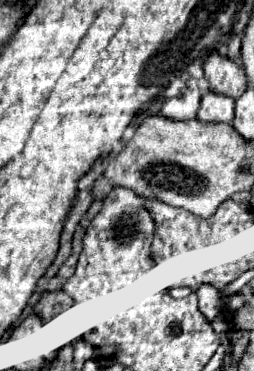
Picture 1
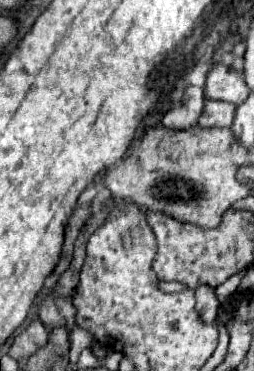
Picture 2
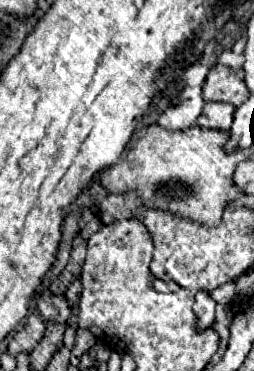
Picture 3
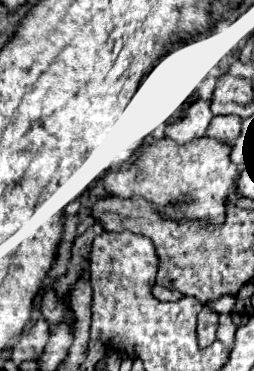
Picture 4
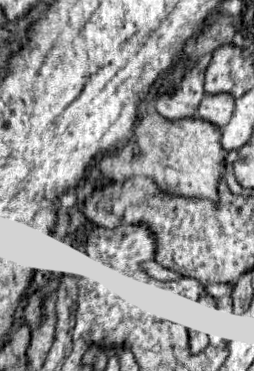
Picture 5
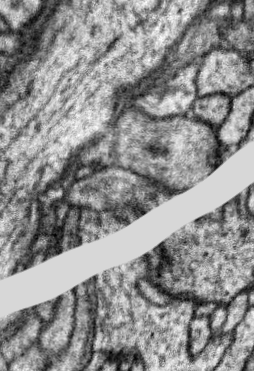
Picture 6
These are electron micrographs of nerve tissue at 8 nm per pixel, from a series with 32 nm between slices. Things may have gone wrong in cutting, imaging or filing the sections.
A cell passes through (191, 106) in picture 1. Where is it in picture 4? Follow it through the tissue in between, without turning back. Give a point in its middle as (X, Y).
(197, 119)

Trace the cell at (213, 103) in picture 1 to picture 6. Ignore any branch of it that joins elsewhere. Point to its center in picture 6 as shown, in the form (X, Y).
(214, 109)

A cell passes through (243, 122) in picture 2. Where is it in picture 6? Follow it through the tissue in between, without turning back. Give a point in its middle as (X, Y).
(244, 106)

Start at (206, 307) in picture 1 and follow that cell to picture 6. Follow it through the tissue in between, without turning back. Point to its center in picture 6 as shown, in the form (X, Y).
(200, 335)

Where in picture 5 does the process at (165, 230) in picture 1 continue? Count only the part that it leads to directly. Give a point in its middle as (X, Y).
(204, 243)

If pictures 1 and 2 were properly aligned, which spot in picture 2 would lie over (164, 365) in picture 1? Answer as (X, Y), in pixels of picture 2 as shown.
(163, 362)

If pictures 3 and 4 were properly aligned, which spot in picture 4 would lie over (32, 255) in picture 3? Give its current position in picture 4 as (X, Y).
(35, 256)

